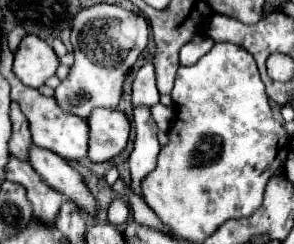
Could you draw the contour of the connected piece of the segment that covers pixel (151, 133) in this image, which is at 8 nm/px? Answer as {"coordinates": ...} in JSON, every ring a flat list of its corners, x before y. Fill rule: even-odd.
{"coordinates":[[134,106,134,128,136,128,136,140,128,162,132,170,132,190,138,194,140,180,154,170,160,152,160,144,156,138,158,128,154,124,148,106]]}

